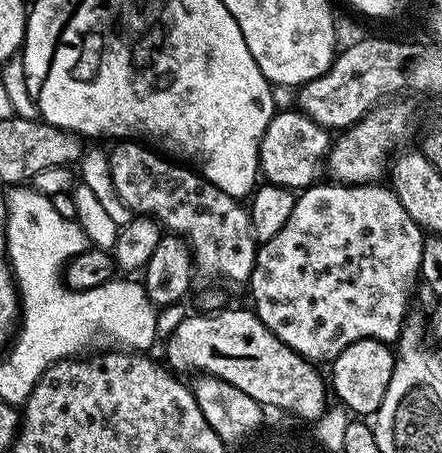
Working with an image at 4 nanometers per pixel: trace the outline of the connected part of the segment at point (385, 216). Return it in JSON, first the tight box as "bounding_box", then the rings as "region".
{"bounding_box":[250,182,426,362],"region":[[[317,182],[312,187],[303,189],[296,197],[294,211],[290,214],[290,219],[286,221],[286,226],[282,226],[282,230],[278,230],[278,234],[274,234],[274,238],[263,241],[257,247],[256,261],[250,281],[253,304],[251,304],[251,307],[254,309],[256,317],[279,340],[286,342],[286,346],[290,346],[290,350],[294,350],[300,356],[305,356],[306,359],[313,362],[335,360],[338,354],[342,354],[342,350],[346,350],[346,346],[350,346],[350,342],[358,342],[359,340],[399,341],[400,331],[404,329],[406,323],[404,315],[408,312],[408,291],[411,290],[412,283],[417,283],[420,263],[422,262],[422,250],[426,239],[425,233],[414,222],[414,218],[410,218],[410,214],[406,214],[402,202],[398,202],[398,198],[391,187],[380,182],[375,184],[324,183]]]}

